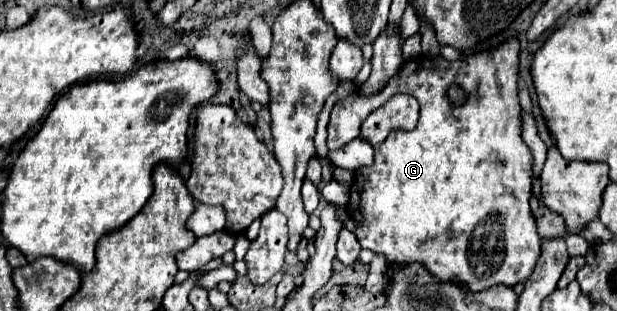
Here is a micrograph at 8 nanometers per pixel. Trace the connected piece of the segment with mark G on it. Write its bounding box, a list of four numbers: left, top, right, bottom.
[328,39,540,293]

